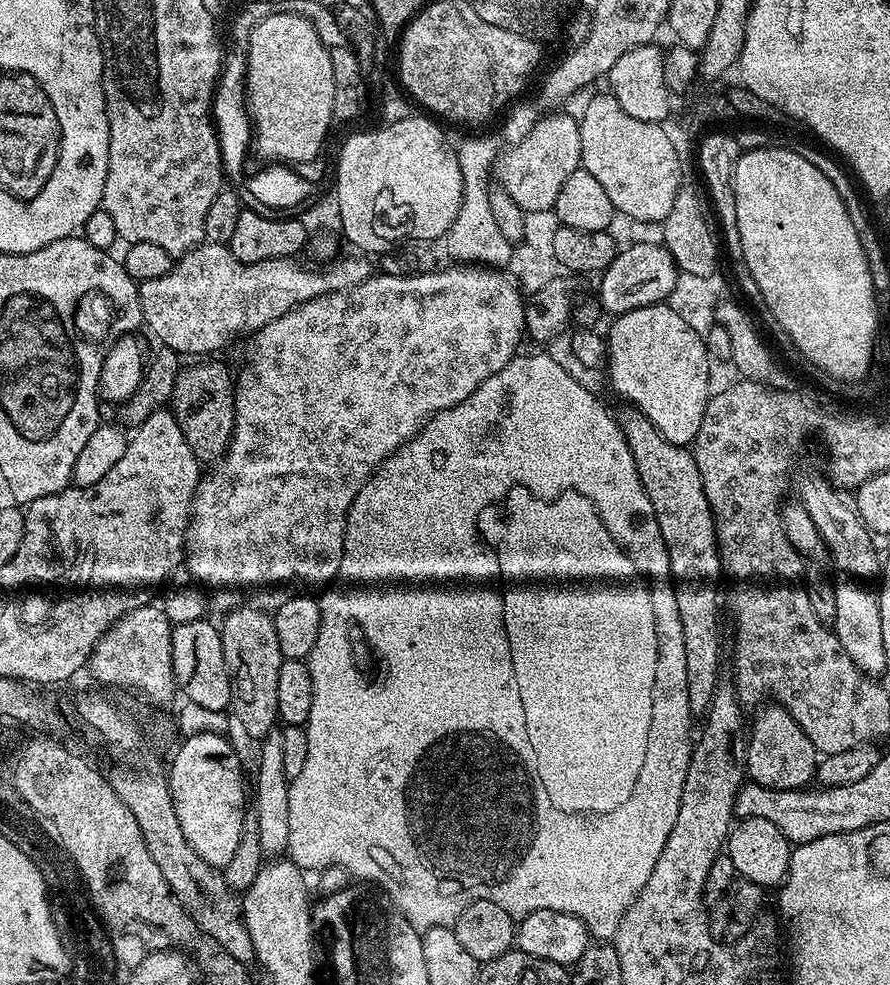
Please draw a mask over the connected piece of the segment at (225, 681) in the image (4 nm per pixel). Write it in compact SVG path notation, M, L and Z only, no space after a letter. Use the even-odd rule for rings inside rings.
M205 618L198 622L186 622L177 624L172 629L172 641L170 650L172 651L172 662L174 666L174 678L179 695L187 702L198 702L198 706L203 706L206 710L218 710L228 712L232 703L230 694L230 678L228 677L228 667L226 666L226 654L222 654L222 638L220 629L215 623L211 624L211 619Z

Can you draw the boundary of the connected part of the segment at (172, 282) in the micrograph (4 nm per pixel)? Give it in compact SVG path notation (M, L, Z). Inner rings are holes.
M197 244L179 257L172 268L162 278L145 280L139 285L140 305L144 311L144 324L160 339L163 347L183 354L185 357L204 358L209 354L216 354L219 348L227 346L231 340L239 336L255 334L259 328L274 322L274 318L282 318L299 304L310 302L319 296L331 292L350 290L362 282L366 282L374 275L374 269L367 255L352 254L324 262L321 268L307 268L296 258L270 258L266 262L242 262L234 258L232 249L227 244Z

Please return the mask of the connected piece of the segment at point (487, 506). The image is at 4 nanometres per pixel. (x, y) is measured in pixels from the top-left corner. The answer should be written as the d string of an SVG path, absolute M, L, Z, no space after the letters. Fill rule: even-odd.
M518 354L502 370L498 370L498 374L486 378L486 382L482 382L482 386L478 386L478 390L474 390L470 398L458 402L458 406L450 410L442 410L438 415L433 416L413 440L407 440L389 460L385 460L376 469L376 473L366 482L366 486L358 490L346 518L346 534L338 583L332 587L327 589L329 592L324 597L319 597L321 626L313 649L306 659L313 682L314 702L310 705L310 718L306 725L308 733L306 762L302 765L298 778L294 778L288 785L290 838L287 855L292 863L302 870L309 870L308 868L319 870L337 864L344 867L357 881L372 882L375 881L375 876L385 880L385 882L380 881L383 882L384 893L395 902L398 910L418 930L447 928L455 925L462 910L466 910L470 902L485 900L498 902L498 906L502 906L502 910L506 910L514 918L525 916L534 910L569 912L587 922L589 932L597 941L611 941L616 935L620 919L630 910L638 894L642 894L642 886L646 886L654 870L654 862L658 862L662 854L662 846L666 846L666 838L670 830L674 830L674 822L678 822L678 806L682 802L682 786L686 782L690 755L690 740L688 744L690 713L686 698L686 646L682 646L682 622L678 619L676 595L670 583L668 551L664 549L654 506L650 504L650 498L640 481L634 455L631 454L630 446L627 445L617 417L615 415L612 417L604 409L603 402L582 381L575 380L554 357ZM412 484L464 484L464 516L456 520L456 528L452 528L452 536L440 536L440 532L432 532L428 524L400 524L400 518L404 514L408 514L410 516L408 520L412 520L414 502L416 502L416 498L412 498L416 494ZM344 620L353 620L364 631L369 646L376 651L376 656L380 659L380 669L377 670L373 680L360 673L360 668L352 657L352 648L344 637Z

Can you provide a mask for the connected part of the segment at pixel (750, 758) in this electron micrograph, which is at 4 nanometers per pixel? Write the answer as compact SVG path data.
M768 702L759 709L756 721L751 721L746 736L746 776L751 783L774 790L801 790L816 780L818 750L794 722L794 718L780 704Z

